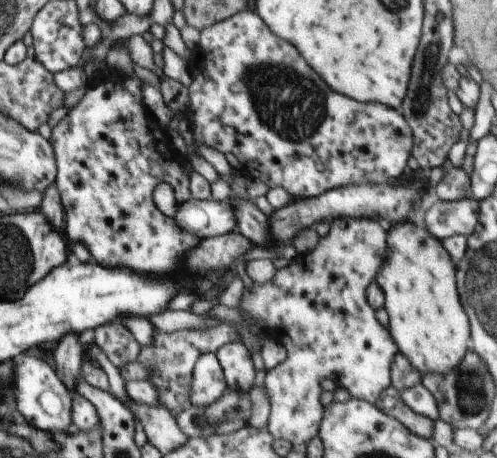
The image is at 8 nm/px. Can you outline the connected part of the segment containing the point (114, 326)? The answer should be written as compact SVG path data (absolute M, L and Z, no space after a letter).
M121 320L110 321L94 329L94 343L119 369L133 363L141 353L141 343Z

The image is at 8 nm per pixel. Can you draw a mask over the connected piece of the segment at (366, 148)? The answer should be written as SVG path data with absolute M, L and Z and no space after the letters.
M242 11L234 14L229 19L220 21L211 27L206 27L203 31L200 31L200 42L198 45L201 47L202 61L206 63L206 70L202 70L201 73L194 72L195 83L189 93L189 110L186 114L189 126L194 132L195 148L196 144L198 144L209 146L221 153L232 152L238 158L242 166L241 170L246 176L259 178L270 189L282 187L287 190L287 193L298 199L317 197L319 194L329 191L330 188L338 188L346 186L346 184L378 185L382 184L382 182L392 182L394 178L398 180L408 169L406 163L408 158L410 158L413 147L413 132L402 113L380 103L361 103L330 90L326 86L326 82L306 64L306 60L298 54L298 50L294 48L294 45L276 36L265 25L261 15L257 12Z

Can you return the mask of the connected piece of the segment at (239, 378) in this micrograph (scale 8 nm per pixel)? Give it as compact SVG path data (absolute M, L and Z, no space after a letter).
M237 341L221 346L215 355L222 365L227 386L232 391L248 393L254 386L254 377L258 371L253 365L253 357L248 347Z

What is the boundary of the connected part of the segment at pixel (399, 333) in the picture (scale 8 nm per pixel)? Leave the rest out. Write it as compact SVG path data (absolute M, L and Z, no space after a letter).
M408 220L387 229L387 255L374 280L383 290L384 308L389 316L388 330L394 342L397 342L399 352L406 356L422 375L446 374L455 368L470 349L470 324L457 291L457 269L444 245L428 232L425 224L417 226Z

